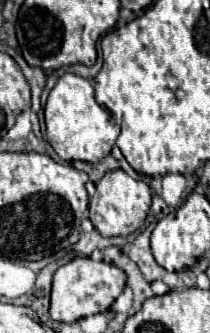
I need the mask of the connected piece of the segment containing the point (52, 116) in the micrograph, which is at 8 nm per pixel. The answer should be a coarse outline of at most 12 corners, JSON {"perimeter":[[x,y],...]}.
{"perimeter":[[64,73],[44,105],[64,161],[98,163],[120,133],[90,81]]}

